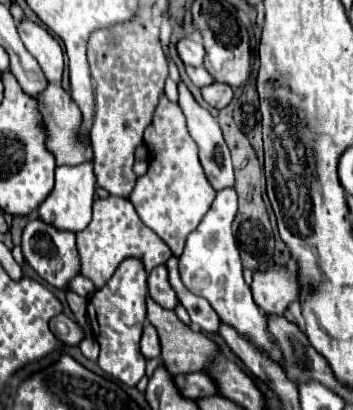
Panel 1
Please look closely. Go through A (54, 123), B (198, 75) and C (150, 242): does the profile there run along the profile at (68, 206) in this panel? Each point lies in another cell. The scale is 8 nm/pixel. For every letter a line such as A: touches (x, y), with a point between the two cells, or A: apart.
A: touches (75, 164)
B: apart
C: touches (91, 216)

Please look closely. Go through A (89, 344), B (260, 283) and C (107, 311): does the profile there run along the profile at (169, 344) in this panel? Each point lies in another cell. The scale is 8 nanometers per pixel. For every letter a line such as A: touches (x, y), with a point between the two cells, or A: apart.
A: apart
B: apart
C: touches (146, 308)

